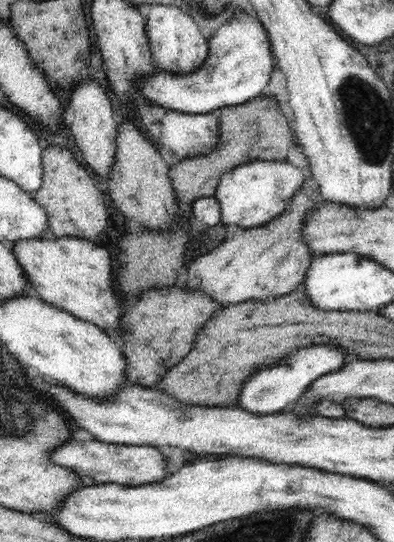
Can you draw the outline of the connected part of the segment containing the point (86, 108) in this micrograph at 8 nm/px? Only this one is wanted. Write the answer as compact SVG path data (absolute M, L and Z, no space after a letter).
M80 80L76 90L72 92L68 110L72 110L70 126L74 136L74 149L76 152L82 152L81 163L96 179L108 180L113 170L117 148L117 124L110 96L98 86L96 80Z

